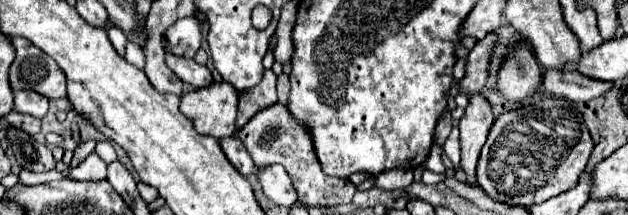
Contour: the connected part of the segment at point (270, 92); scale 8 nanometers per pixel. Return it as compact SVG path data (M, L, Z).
M268 69L256 87L252 87L240 95L238 119L236 119L238 129L242 129L242 125L246 125L260 109L266 109L278 101L276 99L276 79L278 77L274 75L274 71Z

